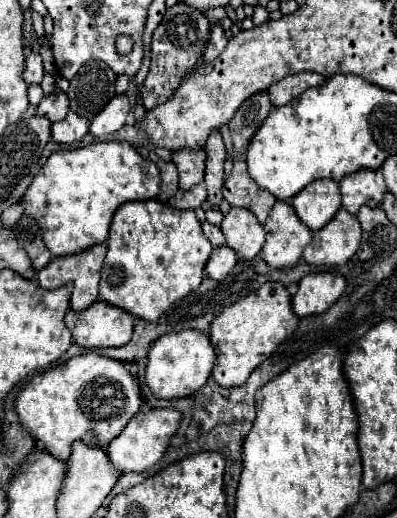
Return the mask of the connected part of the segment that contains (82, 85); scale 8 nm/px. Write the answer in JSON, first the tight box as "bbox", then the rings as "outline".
{"bbox":[70,59,116,121],"outline":[[[100,59],[86,61],[80,67],[78,75],[70,81],[70,111],[92,121],[116,95],[114,83],[116,75],[110,71],[106,63],[102,63]]]}

